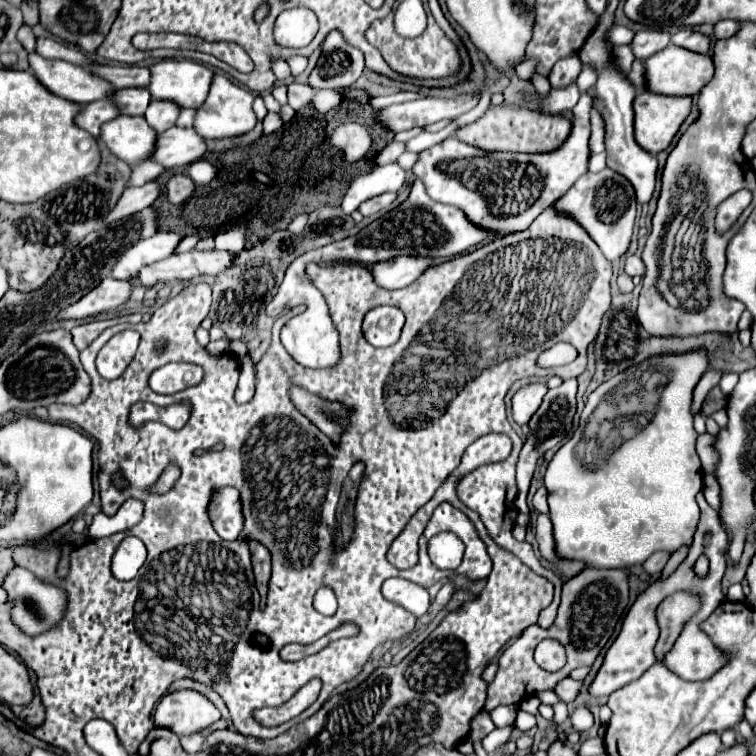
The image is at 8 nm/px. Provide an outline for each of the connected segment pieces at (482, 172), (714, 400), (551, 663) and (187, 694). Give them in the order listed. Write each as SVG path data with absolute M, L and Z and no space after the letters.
M585 64L579 78L577 78L577 86L581 88L581 100L577 102L577 106L573 108L573 136L569 136L567 144L563 144L557 152L547 152L547 154L513 154L513 152L487 152L475 146L469 146L465 142L461 142L459 138L451 136L449 140L427 148L419 154L417 164L413 166L415 176L425 184L429 196L437 202L443 204L451 204L463 210L463 214L467 216L467 220L483 230L489 232L497 232L499 234L511 234L517 230L525 230L547 206L551 206L557 198L561 198L571 184L583 176L587 172L587 164L589 164L589 132L591 132L591 124L589 124L589 110L591 110L591 98L587 96L587 86L597 82L597 72L591 64Z
M715 386L713 390L709 390L709 394L707 394L701 410L703 410L707 416L711 416L713 412L717 412L717 410L721 410L721 408L725 408L725 406L727 406L727 398L725 398L723 392Z
M545 638L541 642L541 646L535 648L535 662L549 672L557 672L559 668L565 666L565 648L553 640L553 638Z
M175 690L155 708L155 726L169 728L177 736L197 732L221 718L217 706L197 690Z

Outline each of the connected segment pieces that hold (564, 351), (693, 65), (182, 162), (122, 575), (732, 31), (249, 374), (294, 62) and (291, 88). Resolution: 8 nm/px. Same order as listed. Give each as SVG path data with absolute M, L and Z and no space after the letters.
M555 344L553 348L545 350L541 356L539 356L539 366L545 366L545 368L553 368L553 366L563 366L563 364L569 364L573 362L573 358L577 356L577 350L569 344Z
M669 44L661 52L647 58L645 68L649 76L649 90L669 96L695 96L701 92L703 86L709 84L709 80L715 74L715 64L709 54L697 54L675 44Z
M169 128L157 136L157 152L151 160L163 164L165 168L183 168L207 154L205 138L197 134L195 128Z
M127 536L113 554L113 564L111 564L113 576L117 580L133 580L137 570L145 564L145 558L147 558L145 544L135 536Z
M721 20L715 24L715 36L717 38L731 38L739 32L739 22L735 20Z
M247 358L241 362L241 376L239 376L237 390L241 394L241 404L249 402L255 394L255 370L253 370L253 364Z
M289 56L287 64L291 68L291 74L297 76L297 74L301 74L307 68L307 58L305 56Z
M289 84L287 86L287 96L289 96L289 106L293 110L301 110L305 104L313 102L313 96L315 96L315 90L307 84Z

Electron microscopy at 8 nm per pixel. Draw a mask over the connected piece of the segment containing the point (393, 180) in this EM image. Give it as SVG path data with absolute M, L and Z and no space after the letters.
M397 162L379 166L369 174L357 176L351 182L351 186L349 186L349 190L343 198L341 208L343 208L345 214L351 214L365 200L369 200L373 196L379 196L379 194L385 194L385 192L399 192L405 182L407 182L407 170L403 170Z

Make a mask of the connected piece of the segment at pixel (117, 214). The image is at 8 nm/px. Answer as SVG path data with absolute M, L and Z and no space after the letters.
M151 180L139 188L127 188L117 204L117 210L109 212L107 220L113 222L113 220L119 220L119 218L127 218L135 212L141 212L143 208L151 206L157 198L159 198L159 192L161 192L161 184Z

